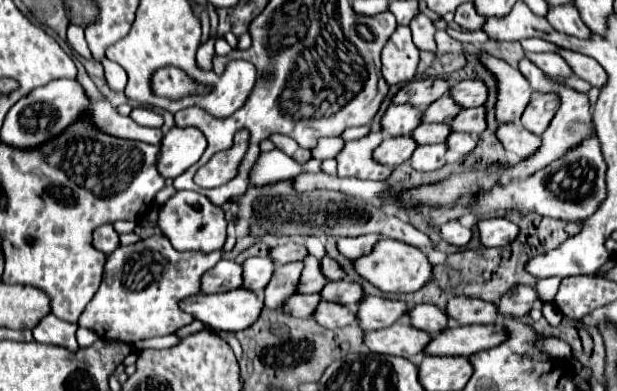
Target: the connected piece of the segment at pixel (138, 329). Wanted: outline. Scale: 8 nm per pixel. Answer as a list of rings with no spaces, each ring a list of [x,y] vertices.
[[[151,236],[131,246],[119,246],[107,256],[103,284],[79,316],[77,324],[93,330],[101,340],[127,344],[175,334],[195,320],[179,308],[179,302],[201,292],[201,276],[219,260],[219,252],[177,252],[165,236]]]

